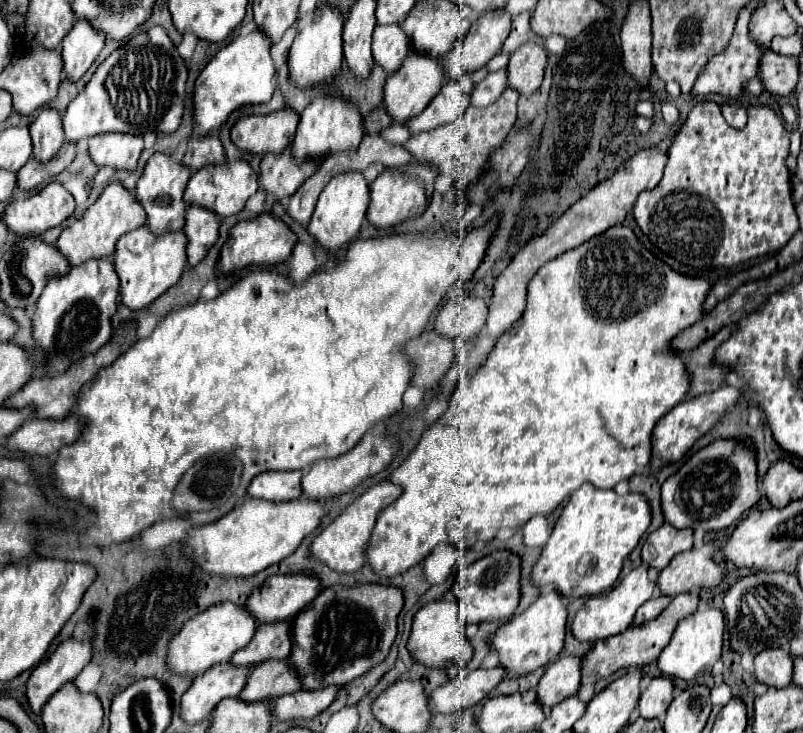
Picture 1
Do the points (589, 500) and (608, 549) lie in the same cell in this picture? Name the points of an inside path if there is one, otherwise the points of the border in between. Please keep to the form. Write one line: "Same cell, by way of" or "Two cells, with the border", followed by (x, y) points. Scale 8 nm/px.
Same cell, by way of (597, 551)

